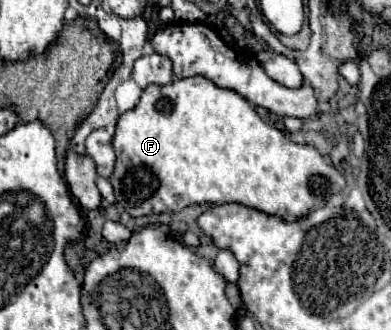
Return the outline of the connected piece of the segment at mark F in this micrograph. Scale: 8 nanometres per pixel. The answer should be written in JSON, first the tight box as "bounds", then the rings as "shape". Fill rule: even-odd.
{"bounds":[110,75,344,221],"shape":[[[200,75],[176,79],[176,81],[168,83],[168,85],[150,85],[150,87],[146,87],[142,91],[142,95],[140,95],[138,105],[132,111],[122,113],[122,117],[118,119],[116,135],[112,139],[112,145],[114,145],[114,151],[116,151],[116,167],[114,167],[112,175],[110,175],[110,183],[114,187],[116,203],[132,217],[152,215],[152,213],[174,213],[174,211],[180,211],[180,209],[184,209],[188,205],[198,205],[198,203],[218,203],[218,205],[222,205],[222,203],[240,203],[240,205],[264,211],[268,215],[276,215],[276,217],[282,217],[286,221],[294,221],[294,219],[300,219],[302,215],[306,215],[314,205],[322,207],[326,203],[328,195],[340,193],[342,187],[344,187],[344,177],[330,163],[326,163],[326,159],[314,147],[298,145],[298,143],[290,141],[274,125],[264,123],[258,117],[258,113],[254,111],[254,107],[242,95],[238,95],[236,91],[230,91],[230,89],[222,89],[222,87],[214,85],[212,81],[200,77]]]}

